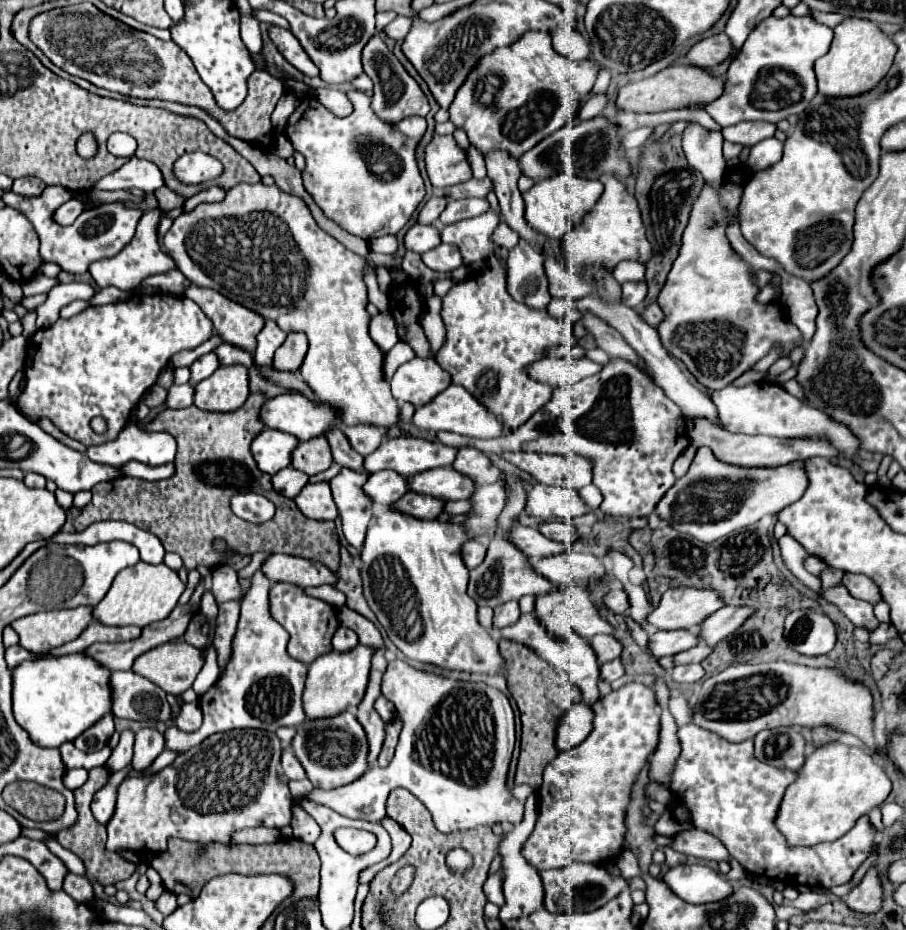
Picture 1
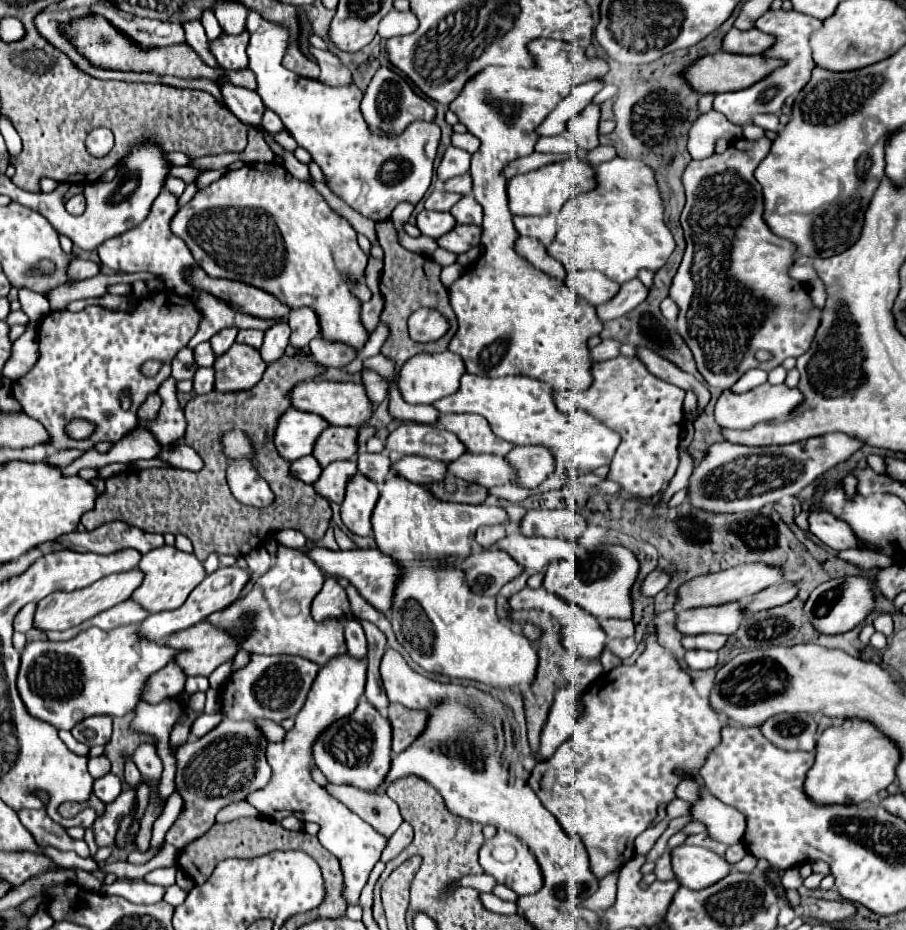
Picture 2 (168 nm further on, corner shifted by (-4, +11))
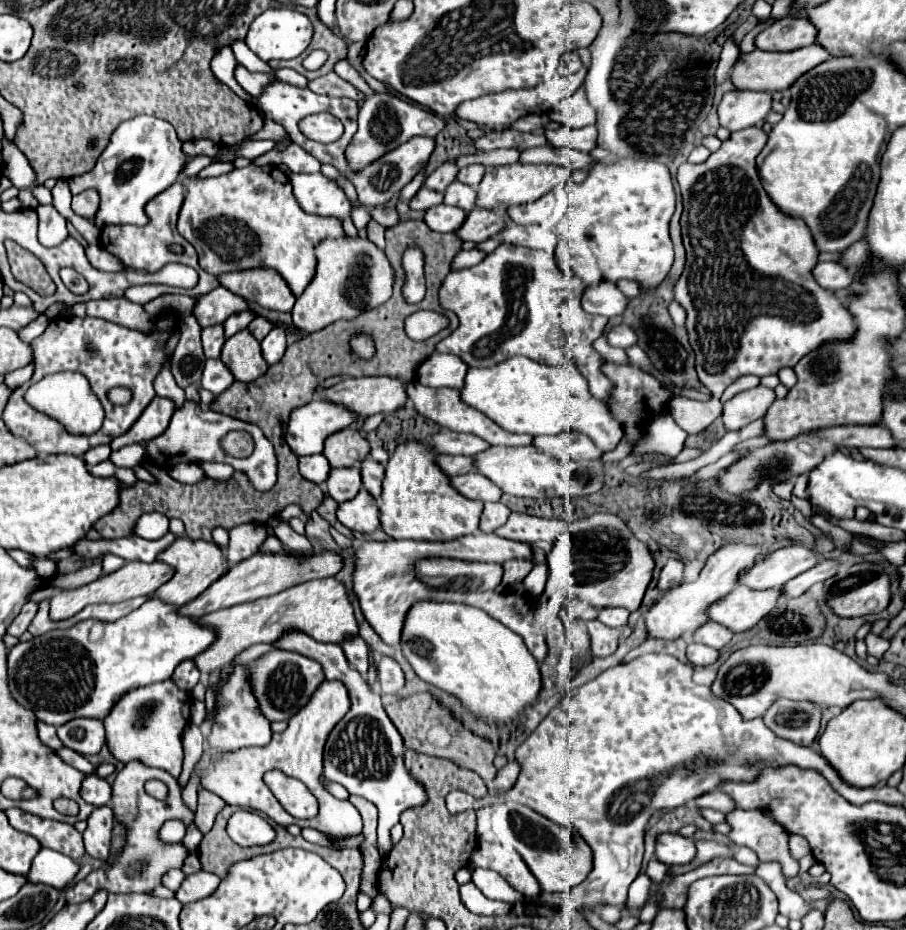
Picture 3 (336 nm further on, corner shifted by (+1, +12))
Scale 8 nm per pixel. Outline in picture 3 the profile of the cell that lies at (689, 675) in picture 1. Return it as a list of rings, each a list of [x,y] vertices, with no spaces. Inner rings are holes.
[[[689,644],[687,646],[687,658],[693,666],[709,666],[709,664],[717,662],[719,652],[709,648],[709,646],[703,646],[703,644]]]

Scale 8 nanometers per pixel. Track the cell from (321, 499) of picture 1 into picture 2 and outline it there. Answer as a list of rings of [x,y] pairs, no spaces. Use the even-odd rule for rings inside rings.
[[[354,461],[330,463],[322,471],[322,477],[314,483],[314,489],[316,489],[316,493],[320,493],[326,499],[330,499],[334,503],[342,503],[344,493],[346,493],[346,485],[356,471],[358,469],[356,469]]]

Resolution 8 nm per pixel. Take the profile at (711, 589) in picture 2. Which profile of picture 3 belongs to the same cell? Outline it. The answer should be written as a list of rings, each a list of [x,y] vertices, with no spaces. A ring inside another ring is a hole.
[[[785,546],[771,554],[761,554],[751,568],[741,570],[737,586],[747,586],[751,590],[781,588],[785,582],[813,568],[817,562],[817,552],[803,546]]]

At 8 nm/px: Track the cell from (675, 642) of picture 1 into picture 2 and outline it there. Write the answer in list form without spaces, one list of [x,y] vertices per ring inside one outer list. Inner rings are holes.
[[[738,601],[724,603],[724,605],[712,605],[712,607],[694,607],[678,613],[676,627],[684,635],[696,635],[696,633],[726,633],[732,635],[742,619],[746,617],[744,605]]]

